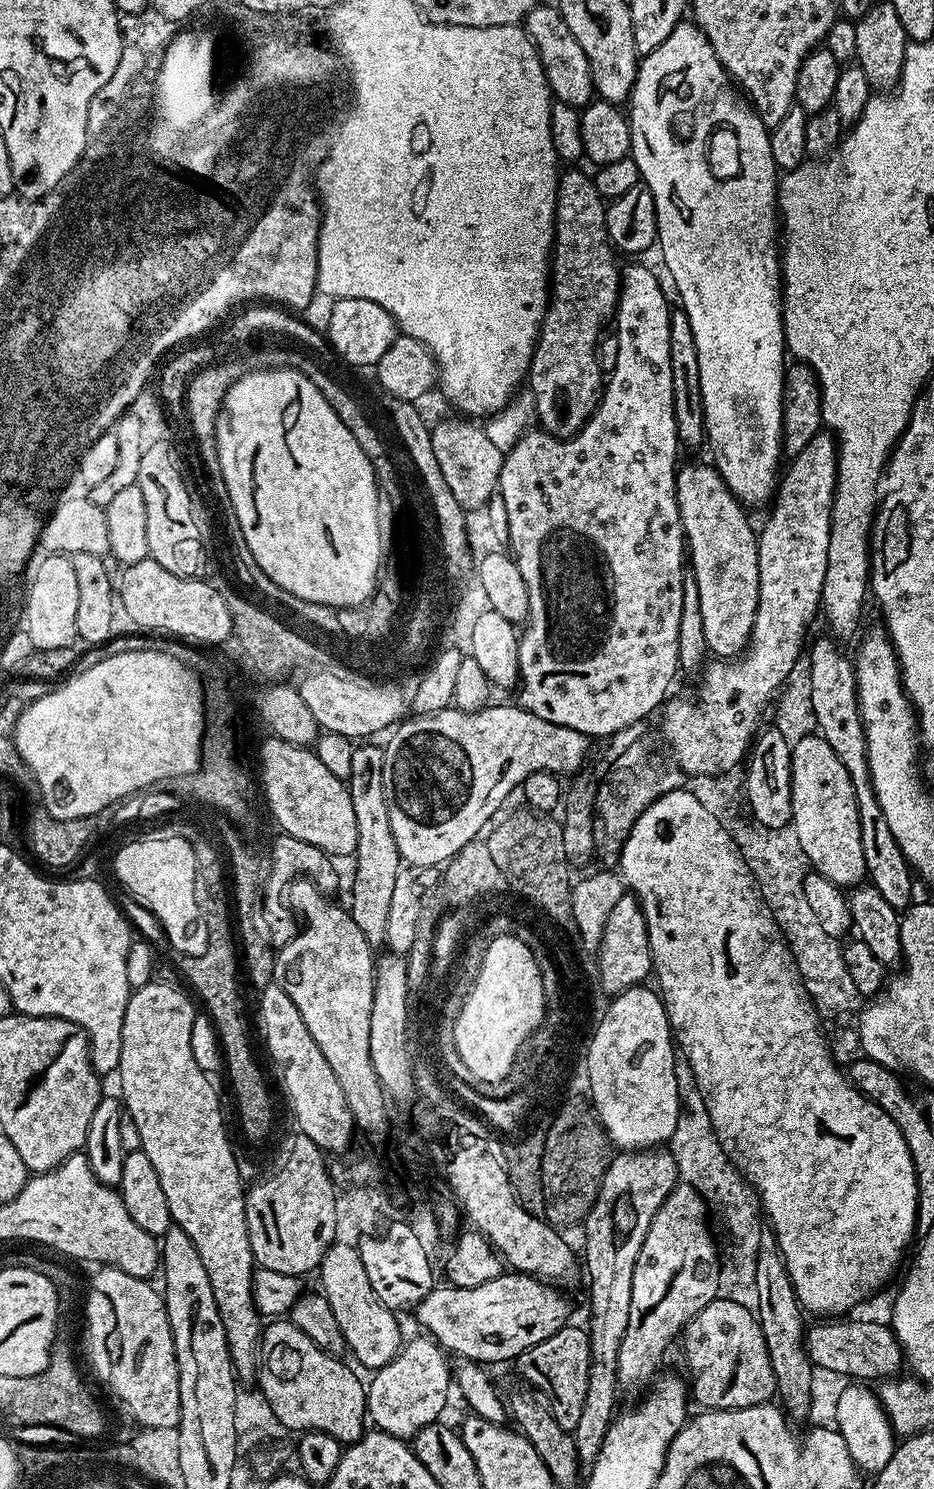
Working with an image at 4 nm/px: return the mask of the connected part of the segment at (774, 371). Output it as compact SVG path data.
M681 22L674 26L674 30L670 30L670 38L666 38L666 42L662 42L662 46L658 46L658 50L654 50L649 56L643 57L639 61L636 69L636 81L632 87L632 95L630 97L630 105L632 104L632 112L627 113L628 125L630 126L630 134L632 135L632 150L630 159L636 163L640 171L641 181L650 190L650 194L654 194L654 206L656 207L656 234L658 237L658 249L664 255L664 264L668 267L668 272L672 275L672 280L676 283L676 292L680 295L679 302L685 314L689 316L690 327L694 332L694 341L698 350L698 369L699 377L701 378L701 402L704 404L705 418L705 437L707 447L712 447L711 459L714 461L714 467L720 473L720 477L726 482L726 486L737 500L745 506L751 504L760 504L771 501L778 487L778 473L781 471L782 463L782 441L784 431L782 430L782 410L784 409L784 374L786 371L786 345L784 342L784 310L782 307L782 273L780 271L781 257L778 255L778 169L774 162L774 154L770 150L770 135L769 125L762 122L762 118L757 114L756 109L752 107L747 95L734 83L727 70L722 66L722 62L714 54L714 50L710 46L710 42L705 38L703 30L694 22Z

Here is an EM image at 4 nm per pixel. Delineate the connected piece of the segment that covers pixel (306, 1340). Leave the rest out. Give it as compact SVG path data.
M276 1318L271 1321L272 1324L263 1329L260 1334L260 1339L258 1341L258 1381L260 1380L260 1385L258 1385L258 1391L264 1396L265 1401L269 1404L270 1410L274 1412L274 1417L276 1417L279 1427L286 1430L289 1428L290 1431L296 1432L295 1434L303 1434L306 1432L325 1432L330 1434L330 1438L340 1441L341 1445L351 1446L364 1435L366 1431L366 1413L368 1410L368 1393L366 1391L365 1381L359 1380L346 1365L340 1361L335 1355L326 1353L314 1343L314 1341L306 1335L305 1332L301 1330L298 1326L292 1324L291 1319L288 1318Z

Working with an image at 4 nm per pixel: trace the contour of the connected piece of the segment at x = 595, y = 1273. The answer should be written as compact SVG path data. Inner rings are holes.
M624 1150L613 1155L602 1178L597 1200L582 1221L582 1264L592 1283L588 1288L588 1312L592 1317L586 1323L590 1362L586 1402L582 1402L582 1415L578 1418L578 1426L572 1432L572 1437L576 1439L578 1458L584 1466L591 1466L594 1458L598 1458L606 1430L617 1411L618 1350L626 1334L626 1322L630 1322L630 1286L634 1282L634 1262L638 1258L638 1250L642 1250L642 1242L646 1238L646 1230L650 1230L654 1214L658 1214L662 1202L678 1183L676 1157L671 1151L660 1151L664 1150Z

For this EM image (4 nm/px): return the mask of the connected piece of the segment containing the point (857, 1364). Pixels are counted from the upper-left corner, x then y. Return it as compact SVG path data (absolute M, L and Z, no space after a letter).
M824 1318L807 1329L808 1356L813 1365L836 1376L853 1376L856 1382L883 1382L895 1377L905 1367L904 1353L887 1323L875 1324L872 1320L852 1318Z

